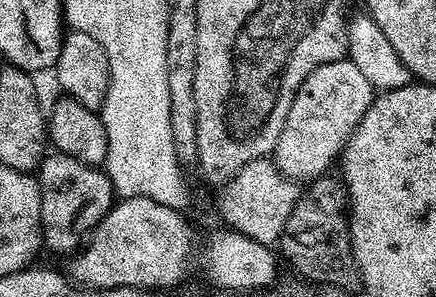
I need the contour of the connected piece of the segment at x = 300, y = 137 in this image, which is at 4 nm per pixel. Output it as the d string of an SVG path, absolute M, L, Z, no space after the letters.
M343 57L331 63L322 63L309 77L300 85L296 97L292 101L292 109L288 109L288 117L284 121L284 129L280 133L280 141L276 141L272 152L272 161L278 166L278 170L285 173L287 177L295 181L313 181L331 170L330 166L335 166L336 160L341 156L346 142L350 139L350 134L360 125L368 105L372 105L376 89L356 69L356 65L351 63L349 58Z

